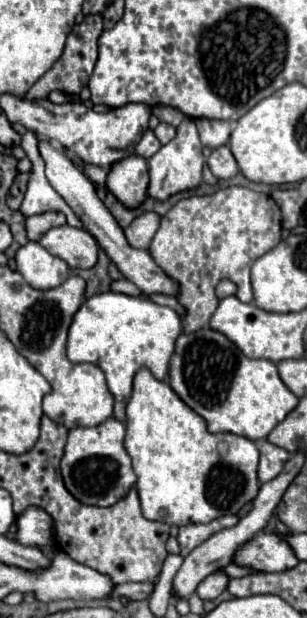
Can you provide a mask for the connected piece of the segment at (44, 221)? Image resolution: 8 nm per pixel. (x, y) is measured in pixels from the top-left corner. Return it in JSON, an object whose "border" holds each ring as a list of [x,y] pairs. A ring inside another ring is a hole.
{"border":[[[44,212],[44,214],[36,214],[26,218],[26,232],[28,232],[28,240],[38,242],[42,234],[46,234],[46,230],[54,228],[54,226],[64,226],[66,224],[66,216],[60,212]]]}

